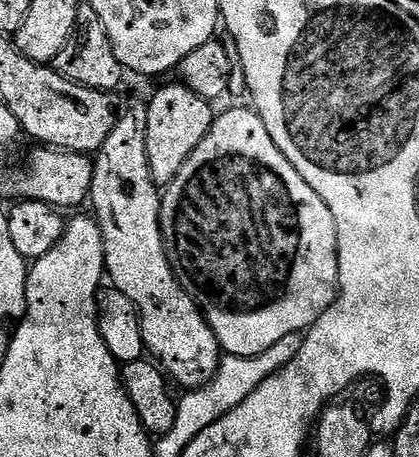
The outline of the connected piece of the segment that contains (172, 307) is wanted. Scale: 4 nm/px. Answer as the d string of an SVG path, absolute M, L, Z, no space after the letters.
M144 101L133 102L118 117L115 128L111 128L111 136L103 140L97 149L93 164L93 187L89 193L92 213L97 220L97 227L103 236L105 249L105 273L108 281L131 304L135 304L141 320L141 331L145 341L146 351L152 361L160 366L162 371L174 383L185 386L181 388L196 388L206 386L217 375L217 369L223 357L223 351L215 332L207 324L200 306L189 293L177 283L173 269L165 255L165 245L161 235L161 194L159 188L151 180L149 165L147 164L147 148L145 147L145 117L149 111Z

